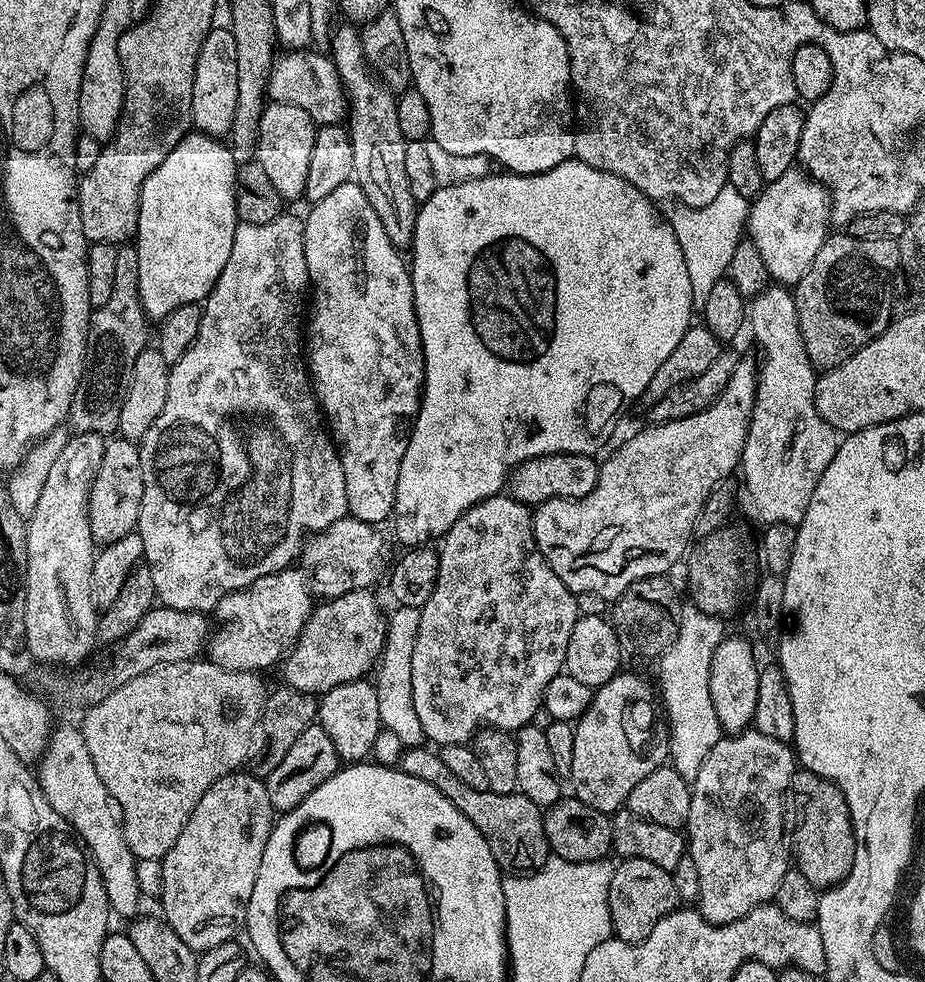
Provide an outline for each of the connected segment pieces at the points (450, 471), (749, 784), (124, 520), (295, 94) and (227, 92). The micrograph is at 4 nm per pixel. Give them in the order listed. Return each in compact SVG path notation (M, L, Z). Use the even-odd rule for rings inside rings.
M575 158L533 176L500 175L504 176L480 176L477 180L464 180L461 184L448 184L445 188L444 185L437 187L436 193L428 200L423 201L416 213L414 238L410 249L410 255L412 255L412 260L410 256L410 271L412 273L414 310L424 351L424 391L420 398L420 409L417 410L414 423L408 433L406 454L402 454L402 466L398 470L396 501L392 507L394 521L396 520L396 536L404 543L404 546L424 546L429 542L439 541L450 530L450 526L454 526L454 522L458 522L458 518L462 518L462 514L466 514L466 510L470 510L486 498L501 495L505 491L512 469L522 462L554 454L578 454L579 456L595 457L596 451L615 434L616 419L635 400L639 401L643 397L646 386L650 386L650 378L654 378L654 374L658 374L658 366L662 366L662 362L666 362L666 358L670 358L670 354L674 354L674 346L678 346L678 342L682 342L682 334L686 334L686 330L693 323L694 309L692 307L692 291L690 290L690 274L686 274L686 258L682 258L682 246L678 246L678 238L662 212L660 216L659 210L656 209L659 207L654 206L653 201L649 200L647 196L643 196L633 184L606 170L586 166L586 162Z
M745 730L735 734L725 735L706 754L702 762L702 770L698 770L698 778L690 781L692 797L690 798L690 814L686 825L686 852L694 858L694 867L698 869L698 886L700 887L700 899L698 911L712 924L729 924L754 910L757 904L767 904L775 897L778 890L778 882L782 882L784 875L790 870L790 848L786 843L786 797L792 786L792 777L798 771L798 760L793 749L785 741L778 738L770 738L766 734L755 730Z
M112 439L104 445L102 466L98 466L98 474L92 481L88 495L90 530L93 540L100 546L118 542L118 538L126 538L126 534L136 531L142 498L142 458L139 447L131 440Z
M288 50L277 55L272 61L268 75L269 101L277 104L299 106L306 110L316 125L339 124L345 119L348 111L346 85L336 73L336 64L327 55L313 50ZM285 55L285 56L284 56Z
M213 26L198 50L198 62L194 70L194 94L192 95L192 128L206 136L224 138L231 133L234 110L238 106L238 42L234 42L231 27Z

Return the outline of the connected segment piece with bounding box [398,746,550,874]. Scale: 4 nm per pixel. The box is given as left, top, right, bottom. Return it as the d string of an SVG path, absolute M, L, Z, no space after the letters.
M431 747L405 748L400 763L400 771L410 774L410 778L422 778L446 794L474 826L478 826L478 834L486 838L486 846L490 846L490 854L494 854L494 862L498 862L501 873L527 874L538 872L542 865L549 863L550 849L546 842L544 829L544 812L530 798L523 796L519 790L510 794L494 794L488 790L474 790L474 786L466 786L455 774L450 774L442 763L439 751Z

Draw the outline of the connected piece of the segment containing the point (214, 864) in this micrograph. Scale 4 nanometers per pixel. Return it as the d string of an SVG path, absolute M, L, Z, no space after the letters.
M241 770L218 778L202 794L190 822L182 826L178 842L160 861L162 888L158 903L164 907L162 919L197 954L233 939L236 927L248 919L250 894L254 894L254 881L274 823L267 783L249 772Z

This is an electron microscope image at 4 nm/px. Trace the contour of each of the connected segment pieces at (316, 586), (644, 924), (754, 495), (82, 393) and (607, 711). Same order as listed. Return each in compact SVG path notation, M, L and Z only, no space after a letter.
M345 518L331 524L325 532L307 537L302 549L302 564L310 573L310 584L317 597L331 598L354 590L368 590L380 575L385 575L389 560L384 553L384 536L380 531L379 527L361 520Z
M646 858L621 859L619 863L612 869L610 886L606 890L612 936L622 942L637 944L650 938L650 930L654 930L654 926L658 926L666 914L675 912L681 899L672 873L662 870L662 866L654 866L654 862Z
M769 286L763 292L751 297L746 308L746 324L752 327L752 336L760 347L756 378L756 397L752 407L750 426L746 434L746 446L742 450L739 471L744 472L742 488L748 491L752 504L765 525L800 524L810 506L810 494L818 486L818 478L830 466L836 453L838 433L818 414L814 394L818 379L817 369L813 368L802 342L798 326L798 310L795 295L787 287Z
M131 243L119 245L116 253L114 291L110 293L106 306L92 313L92 321L88 324L84 373L70 402L67 423L76 432L112 434L119 429L122 402L130 390L132 367L134 362L138 362L138 354L142 354L149 343L150 321L144 315L138 290L138 254Z
M621 670L617 672L610 682L606 682L601 688L595 689L592 701L588 709L575 721L574 727L574 762L572 763L572 775L570 783L574 791L575 799L580 800L586 806L590 806L599 812L615 814L627 805L630 794L646 774L654 774L654 770L665 767L669 759L667 731L656 721L658 716L658 704L652 696L654 688L647 684L640 676L632 672Z

